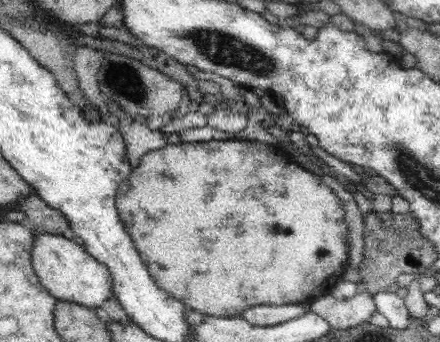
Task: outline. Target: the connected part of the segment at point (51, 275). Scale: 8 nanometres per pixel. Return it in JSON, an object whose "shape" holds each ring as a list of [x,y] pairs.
{"shape":[[[42,230],[32,231],[32,246],[29,249],[34,272],[40,284],[58,300],[80,303],[82,306],[96,309],[104,300],[112,296],[112,279],[105,265],[88,254],[78,240],[68,239],[64,235],[51,235]]]}

